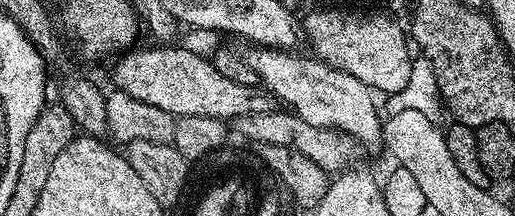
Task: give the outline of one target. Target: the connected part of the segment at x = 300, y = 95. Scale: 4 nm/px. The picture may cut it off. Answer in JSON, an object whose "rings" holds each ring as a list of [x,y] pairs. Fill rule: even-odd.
{"rings":[[[254,47],[245,59],[256,71],[260,82],[275,98],[285,102],[300,119],[314,127],[338,129],[359,142],[363,150],[379,148],[382,142],[383,118],[374,106],[375,94],[355,76],[334,69],[314,55],[297,57],[294,51],[277,51],[272,47]]]}

